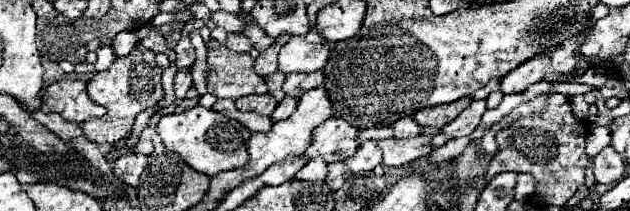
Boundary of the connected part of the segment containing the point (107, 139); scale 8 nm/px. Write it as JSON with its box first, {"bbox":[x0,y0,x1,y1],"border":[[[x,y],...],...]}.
{"bbox":[82,45,162,145],"border":[[[136,45],[130,55],[126,57],[116,57],[116,61],[112,63],[110,69],[96,73],[90,81],[88,81],[88,95],[92,101],[104,105],[108,109],[108,113],[100,119],[90,119],[82,123],[82,131],[86,135],[86,139],[102,145],[102,143],[116,143],[124,137],[130,135],[132,127],[122,127],[126,125],[134,125],[136,115],[150,107],[152,101],[156,101],[158,97],[162,97],[162,71],[156,61],[154,61],[154,53],[150,49],[144,49],[140,45]]]}

